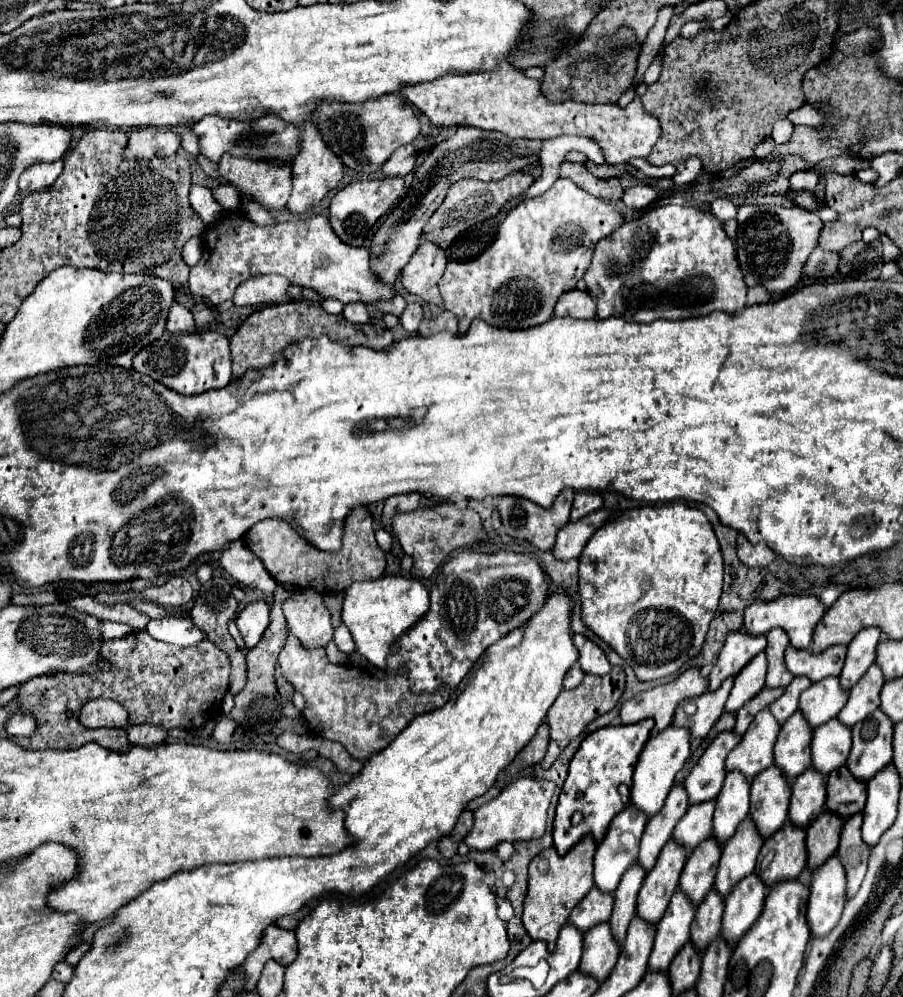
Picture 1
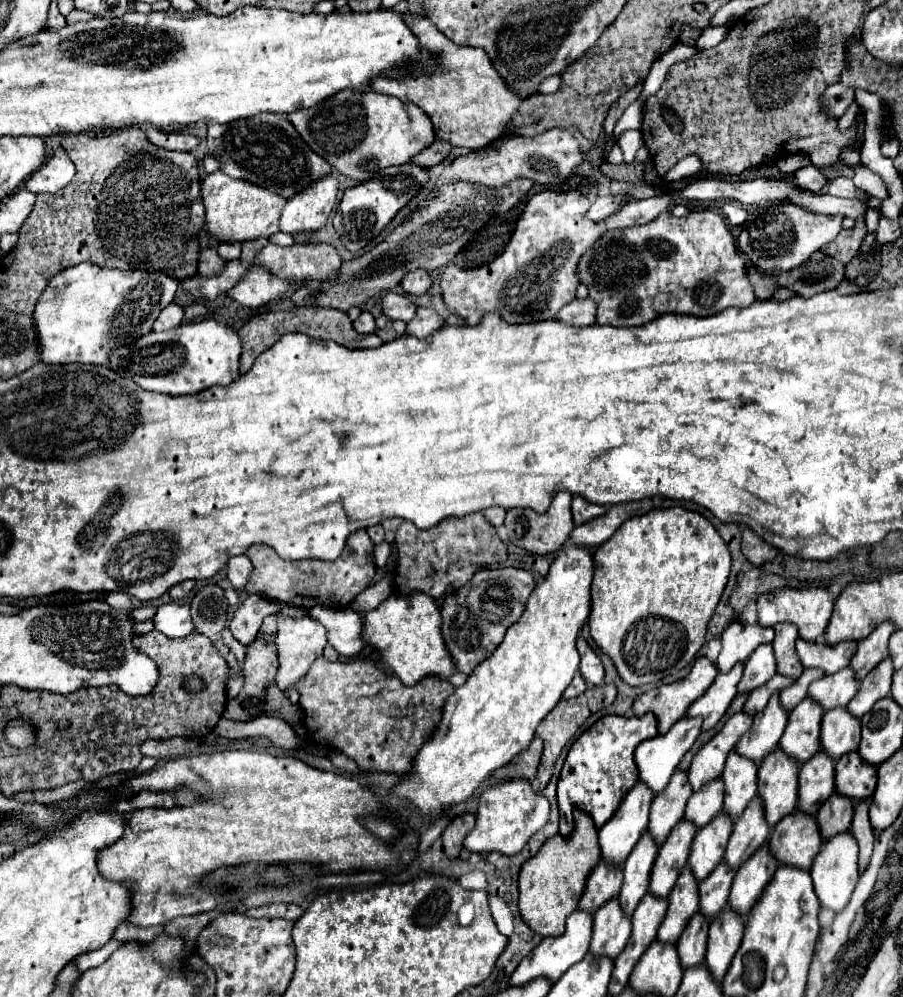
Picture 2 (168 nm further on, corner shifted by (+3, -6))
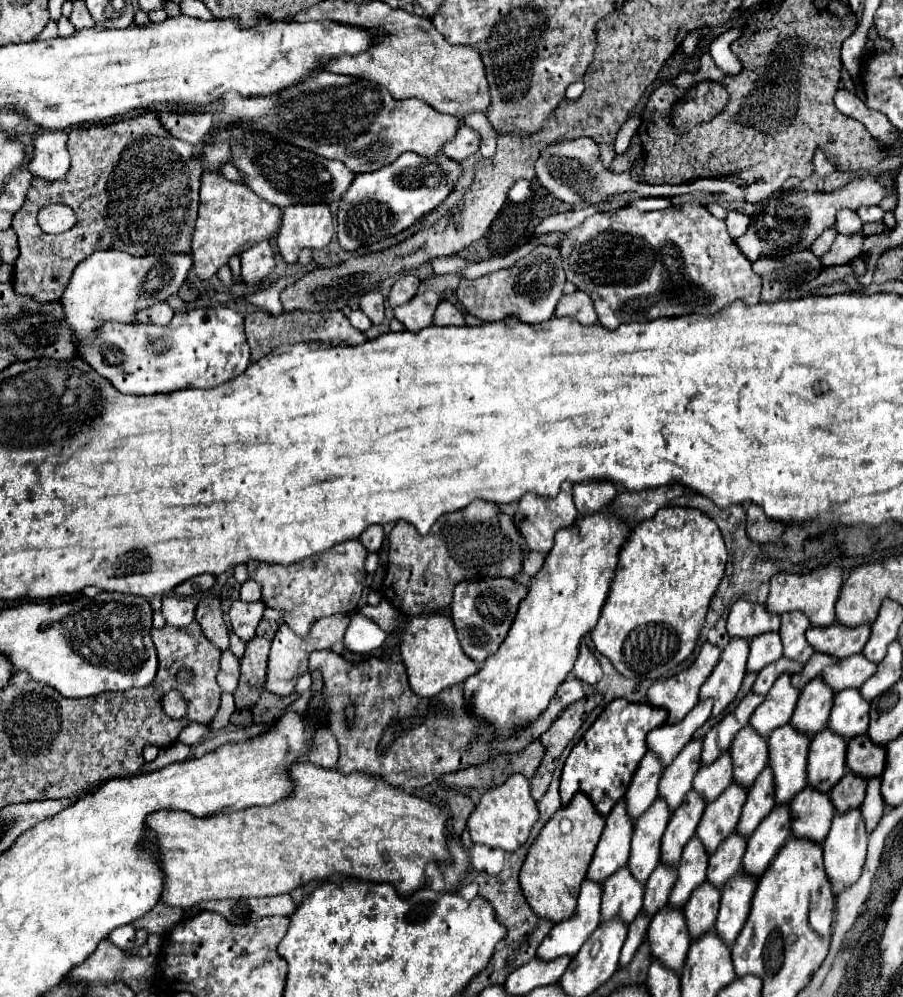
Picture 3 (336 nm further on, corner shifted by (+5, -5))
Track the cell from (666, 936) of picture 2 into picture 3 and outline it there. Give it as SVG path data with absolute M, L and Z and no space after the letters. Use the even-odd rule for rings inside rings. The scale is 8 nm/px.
M693 837L681 855L681 861L677 865L677 881L673 885L673 891L669 895L669 905L673 907L683 907L693 893L703 881L705 881L705 869L709 863L709 853L701 845L699 837Z

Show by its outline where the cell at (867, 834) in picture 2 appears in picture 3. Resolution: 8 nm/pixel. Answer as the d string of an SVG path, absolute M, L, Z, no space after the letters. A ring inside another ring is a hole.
M873 777L873 779L867 781L867 797L865 797L861 809L863 809L863 817L865 817L869 831L873 831L877 827L877 823L883 817L883 811L885 811L885 801L883 801L879 789L881 789L879 777Z

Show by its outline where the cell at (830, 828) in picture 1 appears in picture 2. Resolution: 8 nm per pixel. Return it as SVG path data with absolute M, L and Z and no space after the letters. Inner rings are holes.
M833 794L817 812L817 824L821 838L827 842L835 834L847 832L853 820L853 802L845 796Z

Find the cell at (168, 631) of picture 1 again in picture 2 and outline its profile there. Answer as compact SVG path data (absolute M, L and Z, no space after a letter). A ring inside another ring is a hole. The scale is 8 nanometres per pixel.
M177 602L159 606L153 618L153 626L157 632L161 632L167 638L185 638L195 630L189 616L189 606Z

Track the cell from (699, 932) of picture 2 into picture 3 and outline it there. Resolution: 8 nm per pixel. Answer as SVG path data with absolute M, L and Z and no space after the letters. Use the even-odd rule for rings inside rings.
M705 881L701 887L693 891L693 897L689 897L683 909L693 939L699 939L703 933L713 929L719 901L721 901L721 889L713 889L709 881Z

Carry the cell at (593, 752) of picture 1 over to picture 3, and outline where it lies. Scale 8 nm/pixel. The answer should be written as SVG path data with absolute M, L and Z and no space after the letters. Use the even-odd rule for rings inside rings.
M613 699L597 721L589 727L583 739L573 747L561 775L561 801L567 805L577 791L585 793L601 815L607 815L613 805L625 797L629 781L647 753L647 733L667 721L667 711L649 703L631 703L627 699Z

